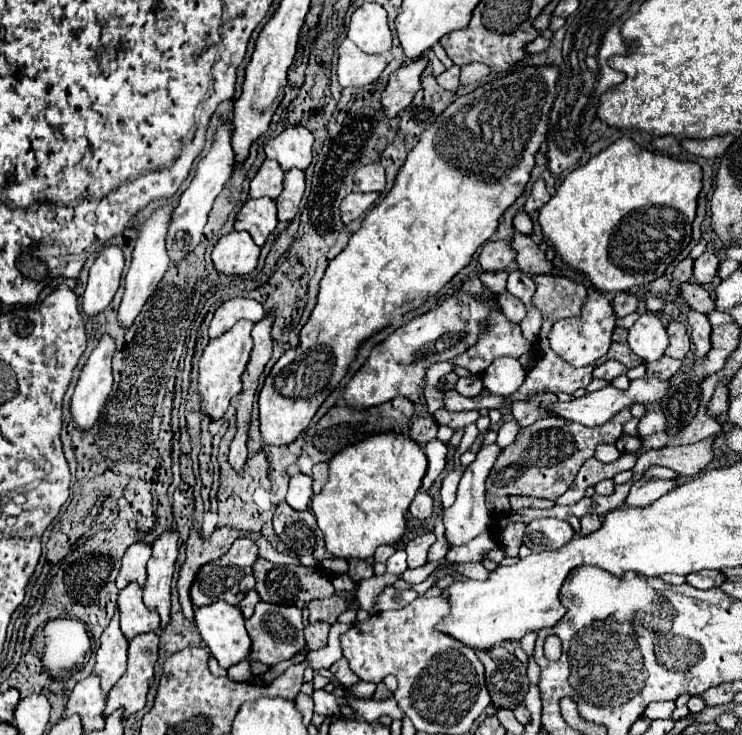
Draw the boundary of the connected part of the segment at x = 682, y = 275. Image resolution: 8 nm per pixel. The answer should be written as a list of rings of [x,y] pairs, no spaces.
[[[686,257],[684,261],[680,261],[674,269],[674,277],[676,277],[676,283],[684,283],[684,281],[690,281],[692,279],[692,265],[694,265],[694,259],[692,257]]]

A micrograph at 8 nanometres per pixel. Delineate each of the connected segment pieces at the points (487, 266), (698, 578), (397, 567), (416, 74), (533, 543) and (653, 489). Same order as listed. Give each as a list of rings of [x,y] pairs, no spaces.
[[[488,241],[478,257],[484,271],[510,271],[514,269],[514,251],[508,241]]]
[[[700,571],[686,575],[686,581],[696,589],[712,589],[712,587],[720,587],[726,581],[726,577],[720,571]]]
[[[398,549],[390,559],[388,559],[388,563],[386,563],[386,569],[388,569],[388,573],[392,573],[392,575],[402,575],[406,569],[408,569],[408,565],[406,565],[406,551],[404,549]]]
[[[422,55],[412,63],[406,61],[390,75],[390,81],[382,93],[382,105],[386,109],[386,115],[398,115],[404,107],[412,103],[414,95],[420,89],[420,75],[424,73],[426,65],[428,59],[426,55]]]
[[[534,519],[524,533],[524,545],[532,549],[532,553],[542,553],[548,549],[560,549],[564,547],[570,539],[574,537],[574,531],[570,527],[568,521],[560,521],[560,519]]]
[[[640,479],[638,483],[632,485],[630,495],[626,497],[624,505],[628,505],[628,507],[646,507],[646,505],[654,503],[658,497],[662,497],[666,491],[670,491],[674,487],[676,487],[676,483],[672,479],[666,479],[666,481]]]

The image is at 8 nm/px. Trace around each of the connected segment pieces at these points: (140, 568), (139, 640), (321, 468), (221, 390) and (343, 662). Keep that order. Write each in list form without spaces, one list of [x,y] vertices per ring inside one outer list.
[[[134,543],[132,547],[128,547],[128,551],[122,557],[122,567],[116,579],[118,589],[124,589],[132,581],[138,581],[140,585],[144,585],[148,555],[152,555],[150,543]]]
[[[156,633],[136,635],[128,649],[128,669],[108,693],[108,705],[104,715],[110,715],[118,707],[124,707],[124,715],[132,715],[146,705],[150,681],[154,679],[154,665],[158,661],[160,637]]]
[[[318,463],[318,465],[312,469],[312,479],[314,479],[312,489],[314,489],[314,493],[318,493],[318,491],[324,487],[326,479],[328,479],[328,465],[326,465],[326,463]]]
[[[238,321],[230,331],[212,339],[204,349],[204,355],[198,363],[198,367],[200,367],[198,391],[200,391],[202,411],[208,413],[212,419],[220,419],[226,413],[226,409],[230,405],[230,399],[236,397],[242,391],[240,375],[244,373],[244,367],[246,367],[250,351],[252,351],[250,331],[252,331],[250,321]]]
[[[340,659],[338,663],[334,663],[334,665],[330,667],[330,673],[332,673],[344,687],[352,687],[352,685],[358,683],[356,673],[348,667],[348,659]]]

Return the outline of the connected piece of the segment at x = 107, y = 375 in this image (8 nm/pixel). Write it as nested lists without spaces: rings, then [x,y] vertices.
[[[104,335],[80,371],[80,379],[70,401],[72,421],[80,433],[86,433],[90,427],[94,427],[108,401],[108,395],[112,391],[112,355],[114,341]]]

